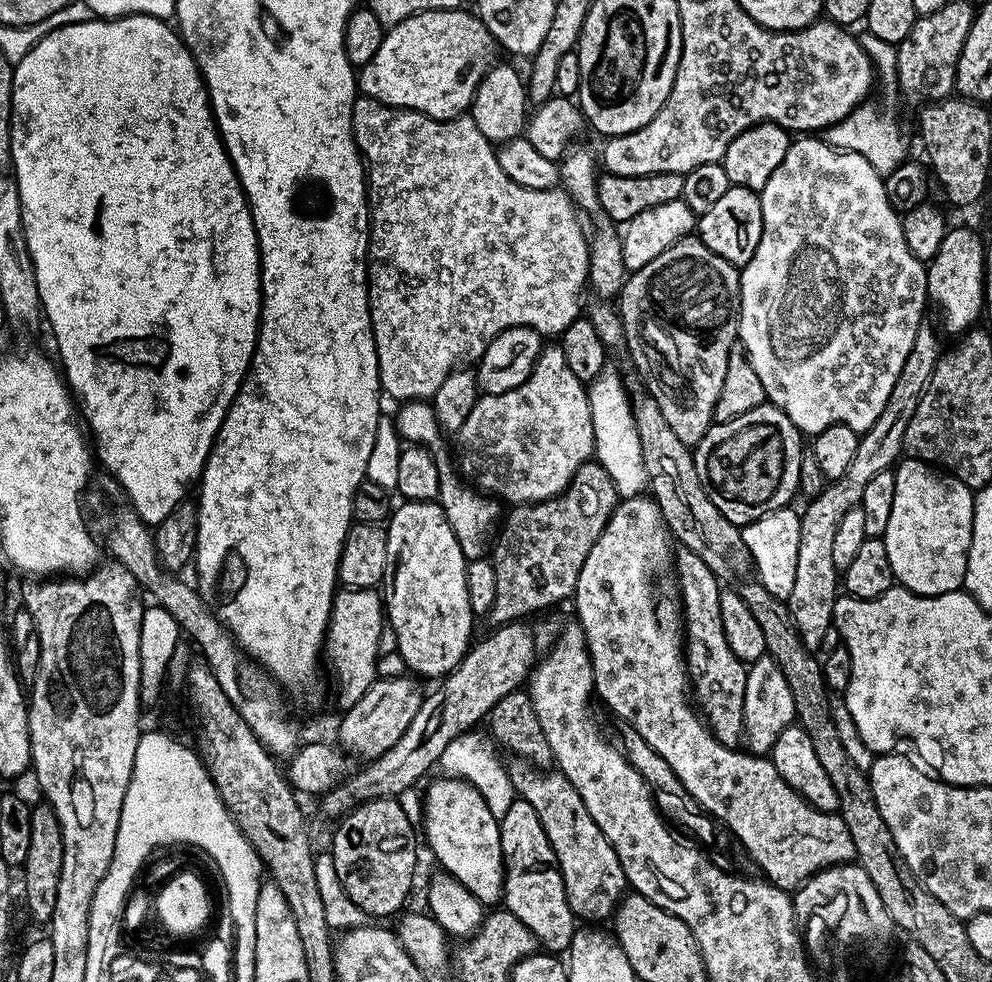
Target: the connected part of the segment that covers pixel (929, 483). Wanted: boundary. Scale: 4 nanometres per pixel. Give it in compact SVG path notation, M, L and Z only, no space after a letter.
M901 459L894 471L894 506L882 539L895 583L919 596L961 591L974 530L973 489L924 460Z

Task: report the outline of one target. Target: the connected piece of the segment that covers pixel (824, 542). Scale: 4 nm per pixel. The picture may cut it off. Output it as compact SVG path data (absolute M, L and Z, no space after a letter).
M928 322L921 323L918 334L914 334L914 346L910 346L910 354L906 354L902 374L898 374L898 382L894 382L894 390L890 390L890 398L886 398L886 406L882 406L882 414L878 414L870 430L859 433L858 450L854 450L854 458L850 458L850 466L846 466L846 470L836 480L828 480L824 489L816 497L807 501L808 505L805 506L804 512L802 508L799 513L798 567L794 569L794 586L790 589L790 598L786 603L794 618L794 626L799 630L807 648L819 649L819 644L828 636L828 628L830 632L833 627L832 615L838 595L838 569L834 566L834 538L838 535L838 526L842 518L850 514L850 510L859 508L862 493L870 483L870 478L874 478L874 474L889 471L901 459L904 452L906 426L910 426L910 418L914 418L914 410L918 410L918 402L934 374L934 366L940 361L941 355L942 347L940 348L940 340L936 337L935 330L928 325Z

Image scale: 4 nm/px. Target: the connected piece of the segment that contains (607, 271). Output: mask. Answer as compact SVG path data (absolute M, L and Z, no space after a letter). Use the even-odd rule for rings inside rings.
M573 147L559 161L560 184L565 192L572 197L573 204L581 213L592 215L592 228L590 224L590 251L588 254L588 284L597 292L599 299L604 302L619 297L620 291L624 289L624 281L630 273L626 262L622 258L622 232L610 217L603 212L598 202L598 190L596 182L598 179L598 160L592 157L588 148ZM597 168L597 172L596 172ZM612 296L612 297L611 297Z

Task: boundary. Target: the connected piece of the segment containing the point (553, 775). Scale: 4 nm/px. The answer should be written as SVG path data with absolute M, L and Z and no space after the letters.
M519 758L509 759L506 767L513 793L534 806L538 822L542 822L542 830L546 830L573 916L584 922L604 922L600 920L607 916L609 919L615 913L616 905L624 899L629 882L624 877L618 854L614 854L614 846L610 846L606 834L598 830L598 822L590 818L590 810L586 810L586 802L578 798L578 790L570 786L559 770L533 768Z

